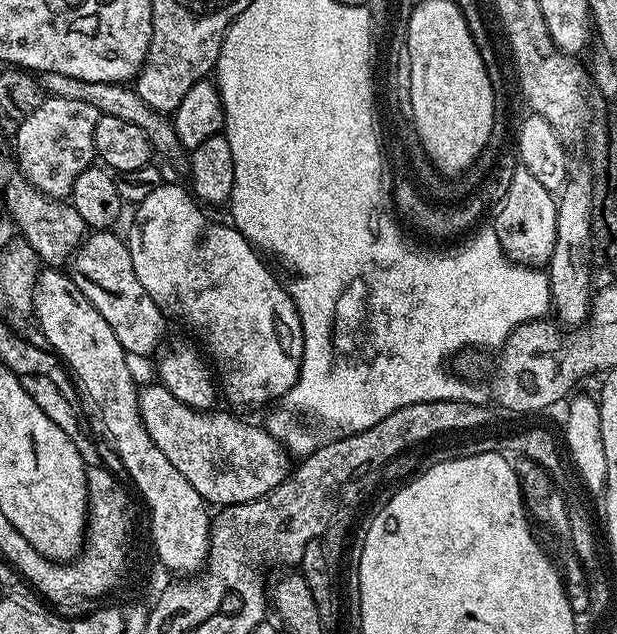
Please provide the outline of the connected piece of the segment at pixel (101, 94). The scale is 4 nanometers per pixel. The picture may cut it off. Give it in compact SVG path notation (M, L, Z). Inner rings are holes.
M43 73L43 94L60 99L76 99L76 103L88 103L88 107L96 107L99 115L107 117L116 115L116 119L124 119L127 123L136 123L140 131L148 135L153 152L163 153L166 157L174 157L183 152L180 139L174 130L174 122L169 116L158 113L144 99L140 99L137 88L127 87L122 83L88 83L84 79L72 79L72 75L60 75L59 73Z

